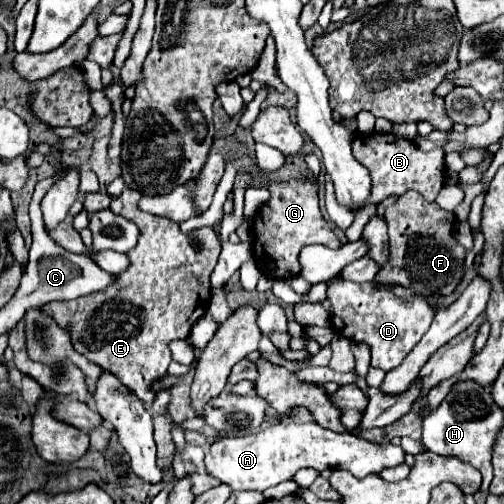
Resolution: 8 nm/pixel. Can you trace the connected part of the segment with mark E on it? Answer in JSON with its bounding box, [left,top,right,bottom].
[39,189,221,403]

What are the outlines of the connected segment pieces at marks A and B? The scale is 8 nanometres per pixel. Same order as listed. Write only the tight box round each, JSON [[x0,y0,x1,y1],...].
[[205,423,403,491],[353,133,445,203]]

